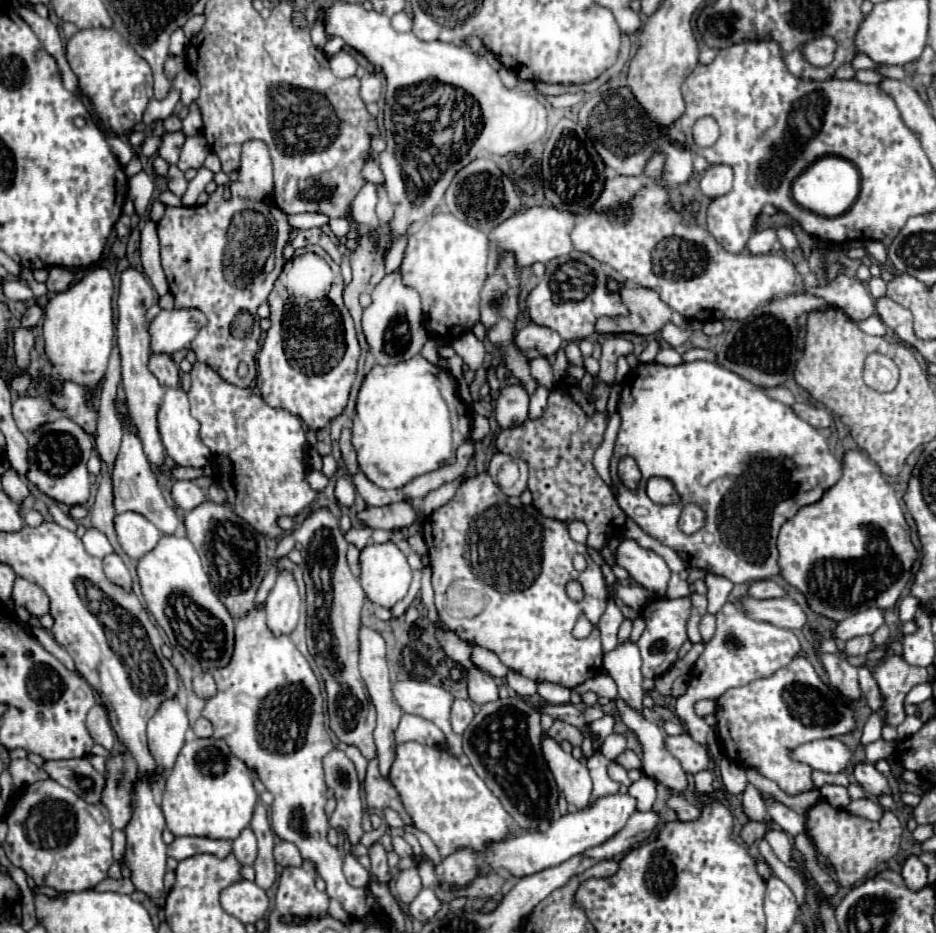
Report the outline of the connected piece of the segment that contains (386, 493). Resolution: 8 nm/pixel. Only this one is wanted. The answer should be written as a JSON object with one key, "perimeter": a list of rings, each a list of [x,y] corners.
{"perimeter":[[[360,470],[350,478],[352,478],[352,484],[356,486],[358,494],[364,498],[366,504],[392,504],[392,502],[400,500],[398,490],[380,490],[380,488],[376,488]]]}

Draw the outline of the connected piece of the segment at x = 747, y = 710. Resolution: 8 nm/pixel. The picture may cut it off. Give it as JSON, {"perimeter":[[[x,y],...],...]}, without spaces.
{"perimeter":[[[796,656],[788,666],[768,678],[726,690],[716,700],[714,716],[724,754],[730,760],[736,758],[746,768],[758,770],[758,774],[776,782],[788,796],[816,788],[812,768],[798,764],[790,752],[802,744],[842,736],[856,728],[856,714],[850,700],[826,686],[804,656]]]}

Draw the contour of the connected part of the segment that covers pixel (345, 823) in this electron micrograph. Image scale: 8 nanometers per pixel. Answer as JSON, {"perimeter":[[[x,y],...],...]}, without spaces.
{"perimeter":[[[334,748],[324,756],[324,778],[326,786],[336,796],[336,810],[330,816],[330,826],[342,828],[352,844],[358,844],[364,830],[360,828],[362,820],[362,796],[360,782],[352,760],[344,754],[344,750]]]}

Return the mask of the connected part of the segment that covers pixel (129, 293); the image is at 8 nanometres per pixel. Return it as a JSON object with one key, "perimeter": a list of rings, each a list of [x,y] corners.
{"perimeter":[[[126,270],[120,280],[120,294],[118,294],[118,324],[116,324],[116,342],[120,348],[122,358],[122,384],[126,390],[126,406],[132,414],[134,424],[138,426],[138,436],[142,440],[144,452],[150,460],[152,470],[158,470],[158,466],[164,460],[164,446],[158,434],[156,426],[156,412],[164,398],[164,388],[160,388],[156,376],[148,370],[148,358],[150,358],[150,336],[148,336],[148,320],[146,310],[156,302],[156,292],[152,284],[146,280],[144,274],[136,270]]]}

